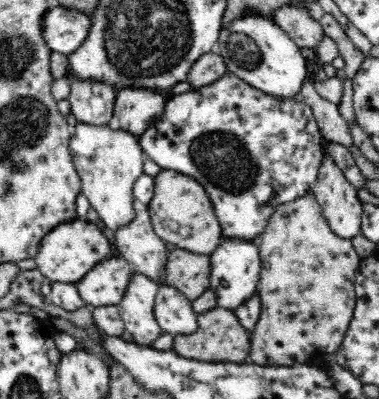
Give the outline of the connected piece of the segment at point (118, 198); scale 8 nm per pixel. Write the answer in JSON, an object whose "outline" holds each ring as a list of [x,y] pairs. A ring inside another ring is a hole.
{"outline":[[[77,123],[74,135],[70,136],[69,148],[75,170],[80,176],[81,193],[90,202],[108,229],[116,231],[133,220],[133,186],[136,179],[144,174],[143,161],[146,158],[138,136],[111,129],[109,125]]]}

